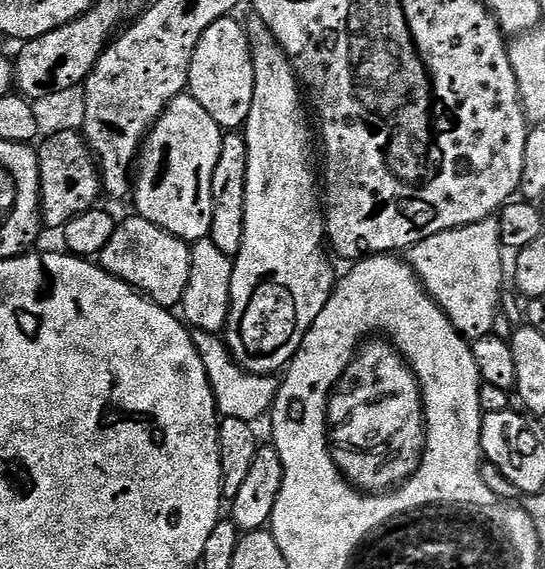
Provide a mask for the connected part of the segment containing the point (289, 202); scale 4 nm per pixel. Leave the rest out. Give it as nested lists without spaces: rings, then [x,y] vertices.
[[[254,17],[251,20],[248,23],[248,34],[250,52],[254,58],[254,88],[252,109],[244,124],[248,153],[244,241],[240,253],[234,259],[232,297],[224,340],[231,357],[248,374],[273,376],[293,359],[308,329],[312,329],[316,317],[320,317],[320,309],[328,305],[330,294],[334,291],[336,274],[326,248],[326,216],[320,202],[320,183],[314,180],[314,167],[310,164],[312,127],[306,124],[306,115],[302,112],[304,95],[298,77],[294,74],[290,58],[274,40],[274,34],[262,24],[261,19]]]

